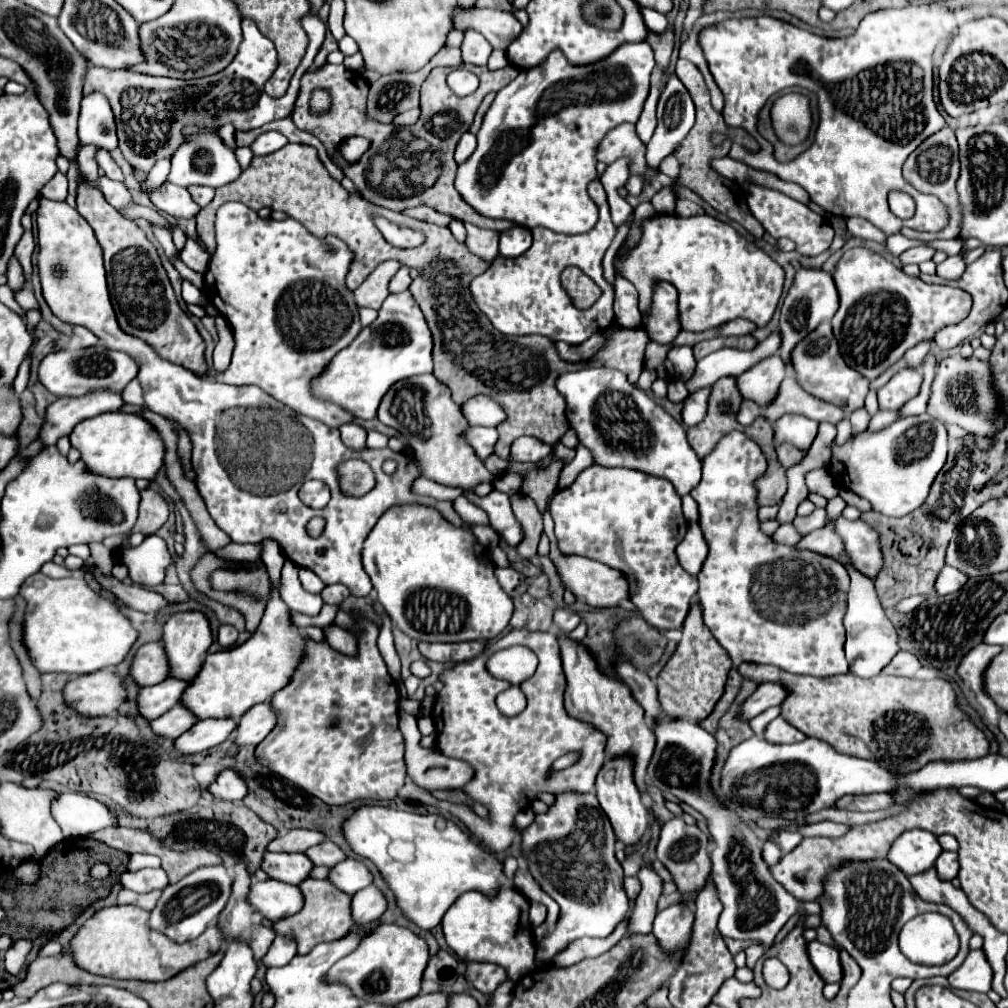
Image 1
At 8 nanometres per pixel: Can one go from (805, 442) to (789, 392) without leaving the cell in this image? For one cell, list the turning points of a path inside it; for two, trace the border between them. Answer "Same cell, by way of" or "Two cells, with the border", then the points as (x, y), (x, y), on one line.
Two cells, with the border (773, 425), (776, 423), (776, 420), (779, 420), (786, 414), (804, 415), (809, 419), (819, 422)

